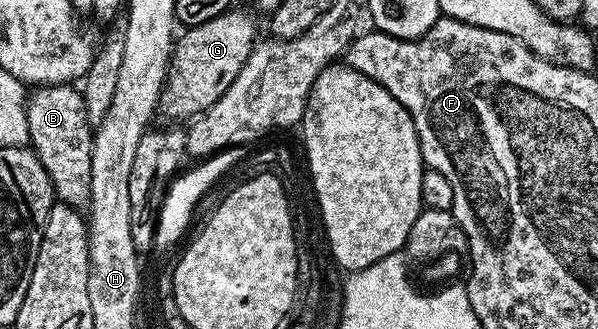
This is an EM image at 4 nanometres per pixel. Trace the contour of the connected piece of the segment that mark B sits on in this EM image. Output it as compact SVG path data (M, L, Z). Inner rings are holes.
M52 84L42 85L34 92L26 101L30 147L47 170L54 197L60 203L82 205L90 194L94 131L80 89L70 84Z

